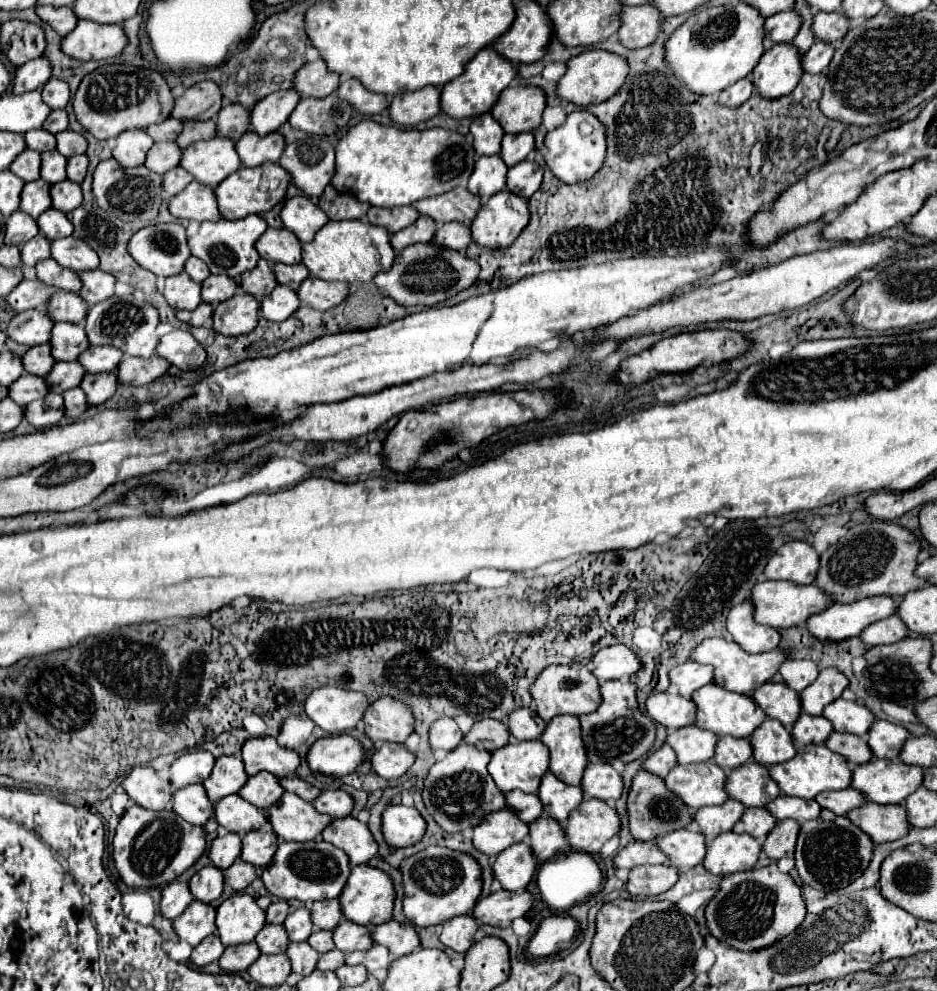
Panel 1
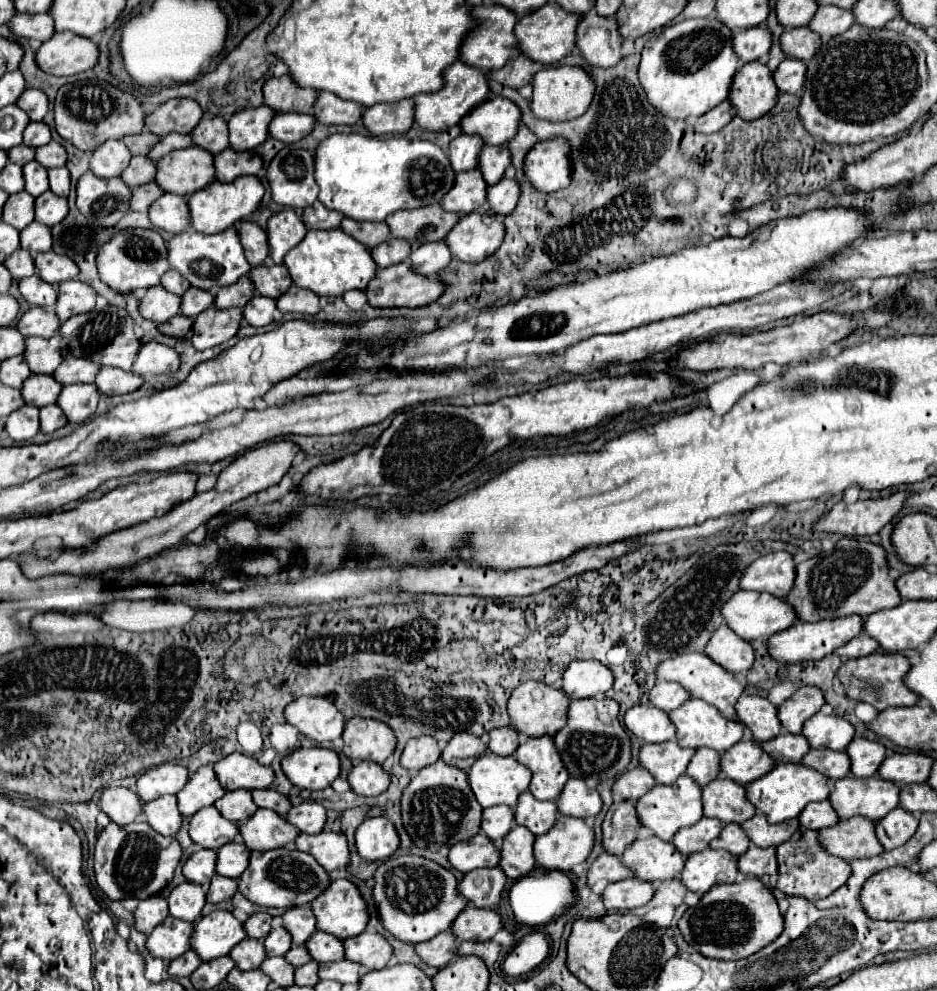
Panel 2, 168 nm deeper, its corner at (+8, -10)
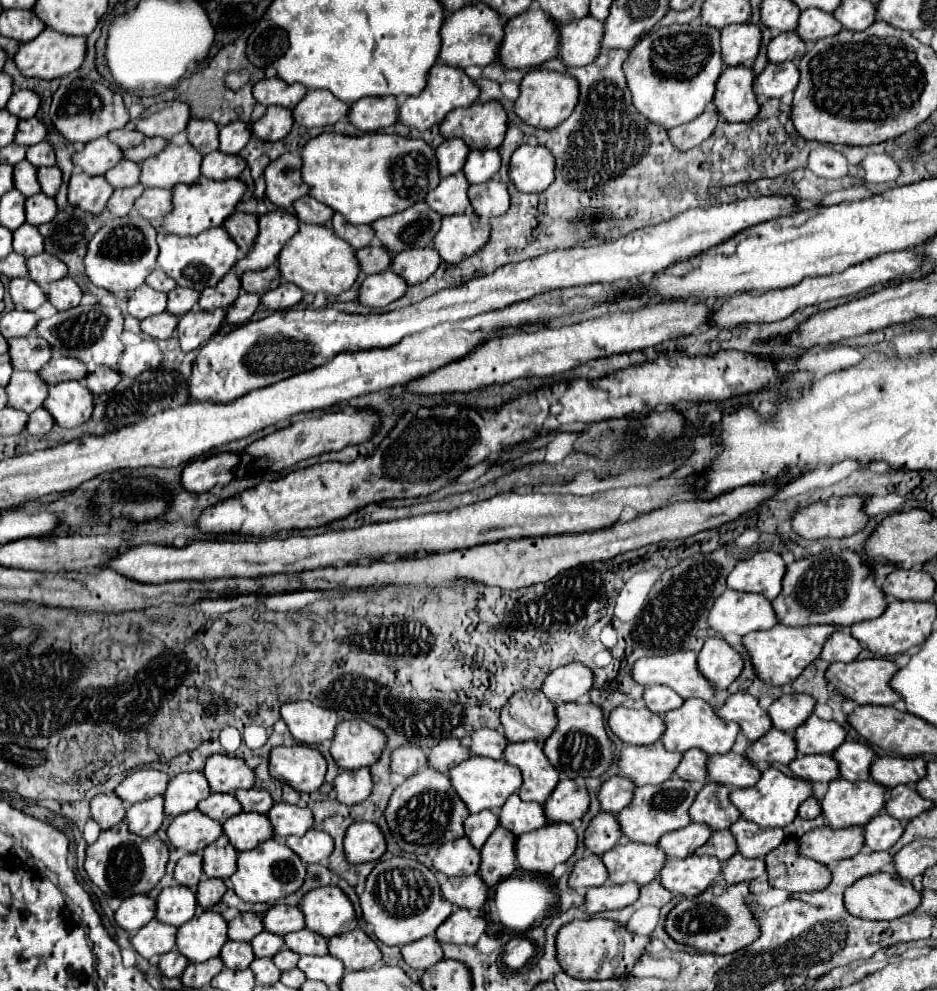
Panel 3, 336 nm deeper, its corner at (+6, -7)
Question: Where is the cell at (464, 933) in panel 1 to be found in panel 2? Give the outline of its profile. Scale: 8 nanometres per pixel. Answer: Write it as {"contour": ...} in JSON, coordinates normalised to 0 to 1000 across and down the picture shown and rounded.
{"contour":[[[481,939],[469,941],[466,946],[462,946],[460,950],[447,952],[443,954],[443,962],[447,964],[447,968],[464,978],[471,978],[479,972],[479,968],[483,964],[488,964],[488,948]]]}

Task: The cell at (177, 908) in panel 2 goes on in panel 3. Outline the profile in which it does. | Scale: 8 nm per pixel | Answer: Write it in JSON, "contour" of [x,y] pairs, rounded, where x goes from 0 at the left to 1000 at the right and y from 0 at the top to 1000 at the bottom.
{"contour":[[[195,892],[176,896],[168,906],[168,928],[189,936],[202,930],[208,918],[210,918],[210,904],[204,896],[197,896]]]}

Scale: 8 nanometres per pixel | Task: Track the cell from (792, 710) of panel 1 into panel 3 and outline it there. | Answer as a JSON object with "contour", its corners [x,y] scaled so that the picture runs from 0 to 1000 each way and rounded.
{"contour":[[[797,698],[780,700],[772,714],[765,716],[765,720],[776,729],[787,729],[801,749],[810,747],[825,735],[819,716],[814,716],[810,706]]]}

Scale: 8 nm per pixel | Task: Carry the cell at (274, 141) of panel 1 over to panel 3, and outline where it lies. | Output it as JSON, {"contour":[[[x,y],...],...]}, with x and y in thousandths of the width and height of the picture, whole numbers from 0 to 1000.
{"contour":[[[234,151],[221,155],[215,165],[215,174],[225,182],[253,180],[261,170],[264,170],[264,161],[259,161],[255,155],[238,155]]]}

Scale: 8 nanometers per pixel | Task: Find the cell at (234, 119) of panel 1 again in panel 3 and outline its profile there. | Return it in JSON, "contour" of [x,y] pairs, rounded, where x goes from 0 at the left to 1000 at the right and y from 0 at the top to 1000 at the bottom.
{"contour":[[[204,121],[200,127],[202,143],[217,157],[234,149],[234,127],[227,121]]]}

